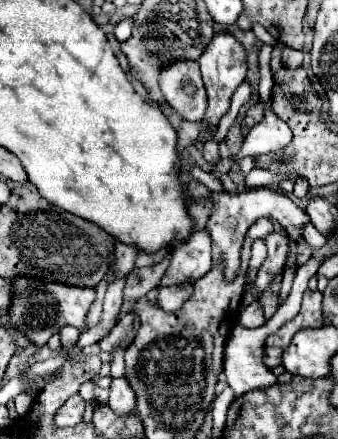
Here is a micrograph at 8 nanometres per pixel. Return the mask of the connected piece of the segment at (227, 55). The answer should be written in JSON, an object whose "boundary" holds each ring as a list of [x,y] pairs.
{"boundary":[[[222,32],[222,34],[216,34],[212,38],[212,42],[208,44],[208,48],[204,50],[204,54],[200,56],[198,62],[200,62],[200,68],[202,68],[202,78],[204,78],[206,92],[208,92],[208,110],[206,110],[204,120],[210,122],[210,124],[218,124],[220,118],[224,116],[224,112],[228,112],[228,108],[230,108],[230,96],[244,82],[246,52],[234,36],[230,36],[228,32]]]}

